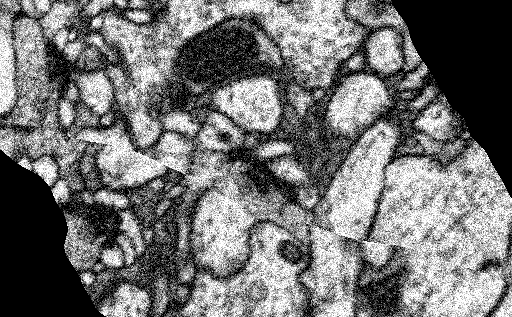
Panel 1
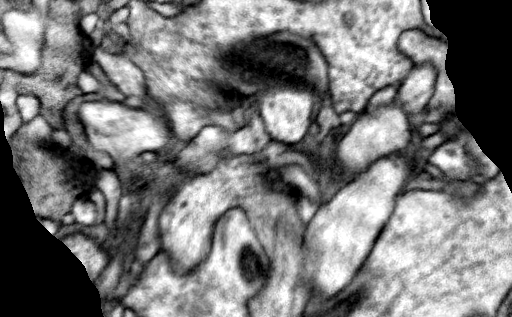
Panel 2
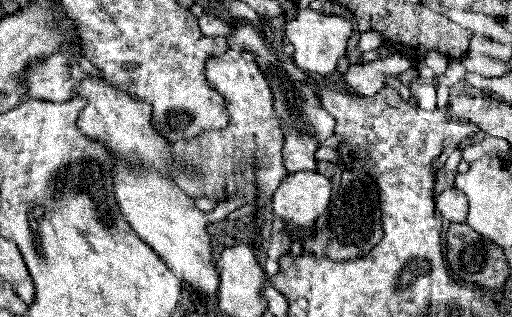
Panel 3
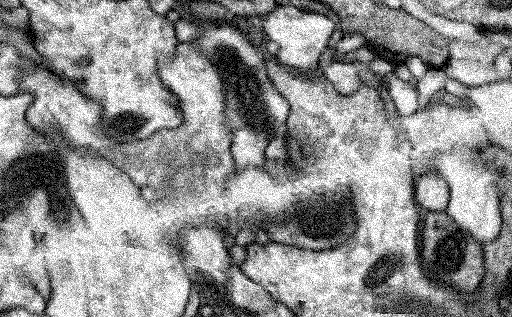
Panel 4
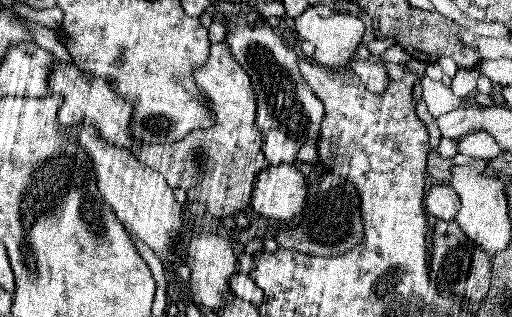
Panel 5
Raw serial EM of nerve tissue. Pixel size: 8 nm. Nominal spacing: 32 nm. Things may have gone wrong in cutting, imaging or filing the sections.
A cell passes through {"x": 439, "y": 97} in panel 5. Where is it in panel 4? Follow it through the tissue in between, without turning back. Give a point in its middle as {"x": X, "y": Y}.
{"x": 407, "y": 99}

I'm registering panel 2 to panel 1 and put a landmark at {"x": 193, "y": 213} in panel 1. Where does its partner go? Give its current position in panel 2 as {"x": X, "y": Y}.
{"x": 170, "y": 192}

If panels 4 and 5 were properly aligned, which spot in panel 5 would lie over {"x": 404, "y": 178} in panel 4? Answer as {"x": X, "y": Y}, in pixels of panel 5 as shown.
{"x": 415, "y": 188}

